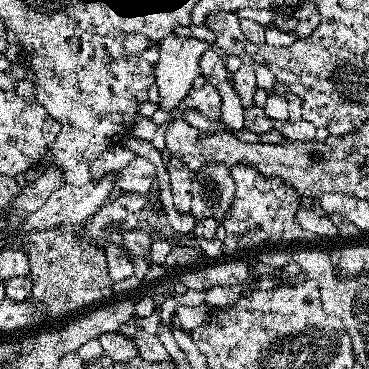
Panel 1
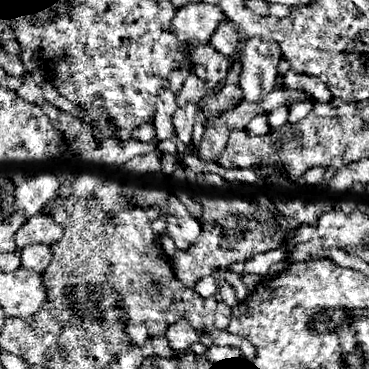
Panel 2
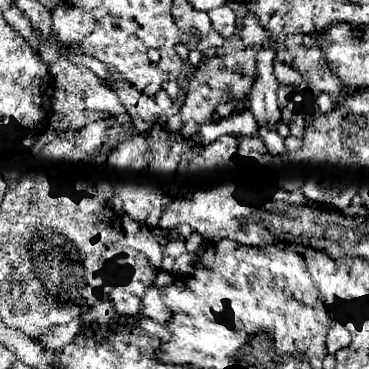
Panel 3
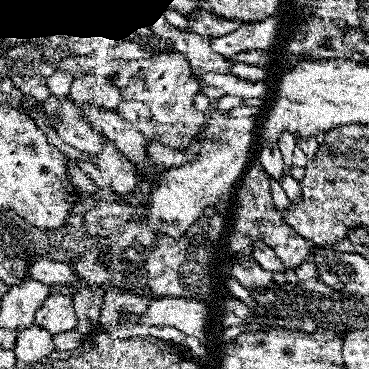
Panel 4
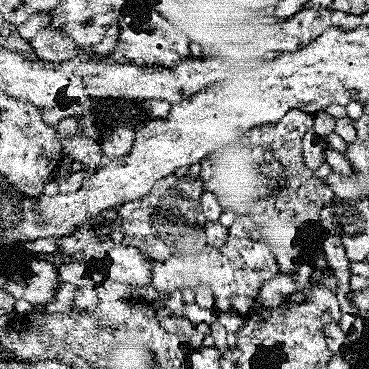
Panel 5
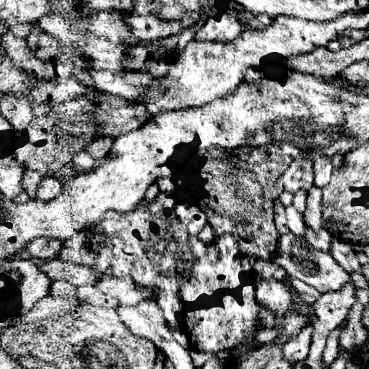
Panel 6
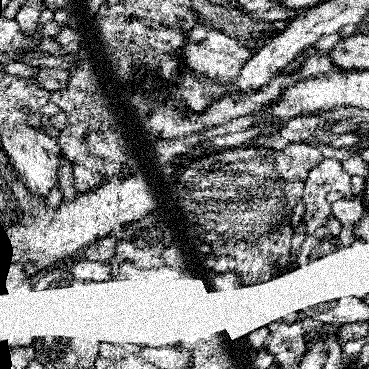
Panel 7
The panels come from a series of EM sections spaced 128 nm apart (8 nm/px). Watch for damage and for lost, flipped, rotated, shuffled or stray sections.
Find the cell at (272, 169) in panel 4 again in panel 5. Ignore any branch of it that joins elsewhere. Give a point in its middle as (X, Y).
(314, 156)

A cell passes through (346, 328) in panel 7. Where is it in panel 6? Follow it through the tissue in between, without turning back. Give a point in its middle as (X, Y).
(365, 295)

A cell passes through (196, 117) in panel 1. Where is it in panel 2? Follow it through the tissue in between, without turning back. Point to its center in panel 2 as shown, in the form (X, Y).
(184, 123)

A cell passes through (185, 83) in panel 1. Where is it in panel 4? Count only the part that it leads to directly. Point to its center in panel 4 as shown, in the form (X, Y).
(263, 36)

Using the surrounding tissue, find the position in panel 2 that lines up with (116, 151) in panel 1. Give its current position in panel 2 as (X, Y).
(136, 136)

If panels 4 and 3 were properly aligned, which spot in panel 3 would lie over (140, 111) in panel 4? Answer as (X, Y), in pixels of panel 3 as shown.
(124, 45)

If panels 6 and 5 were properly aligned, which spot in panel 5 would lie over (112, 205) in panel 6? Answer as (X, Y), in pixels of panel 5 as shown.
(131, 193)

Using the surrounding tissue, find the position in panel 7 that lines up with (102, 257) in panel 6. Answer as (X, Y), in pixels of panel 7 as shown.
(151, 248)

